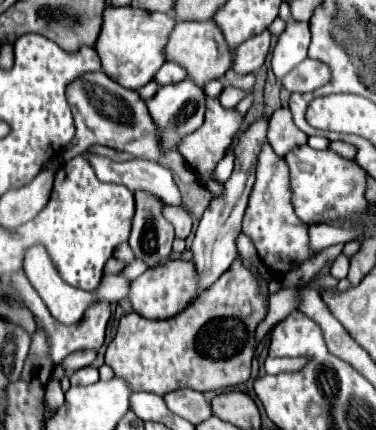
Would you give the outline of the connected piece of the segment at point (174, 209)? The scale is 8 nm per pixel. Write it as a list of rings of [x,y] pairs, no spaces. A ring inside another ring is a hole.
[[[164,206],[162,214],[166,216],[166,220],[174,226],[176,238],[188,238],[190,230],[192,230],[192,216],[188,210],[180,208],[180,206]]]

